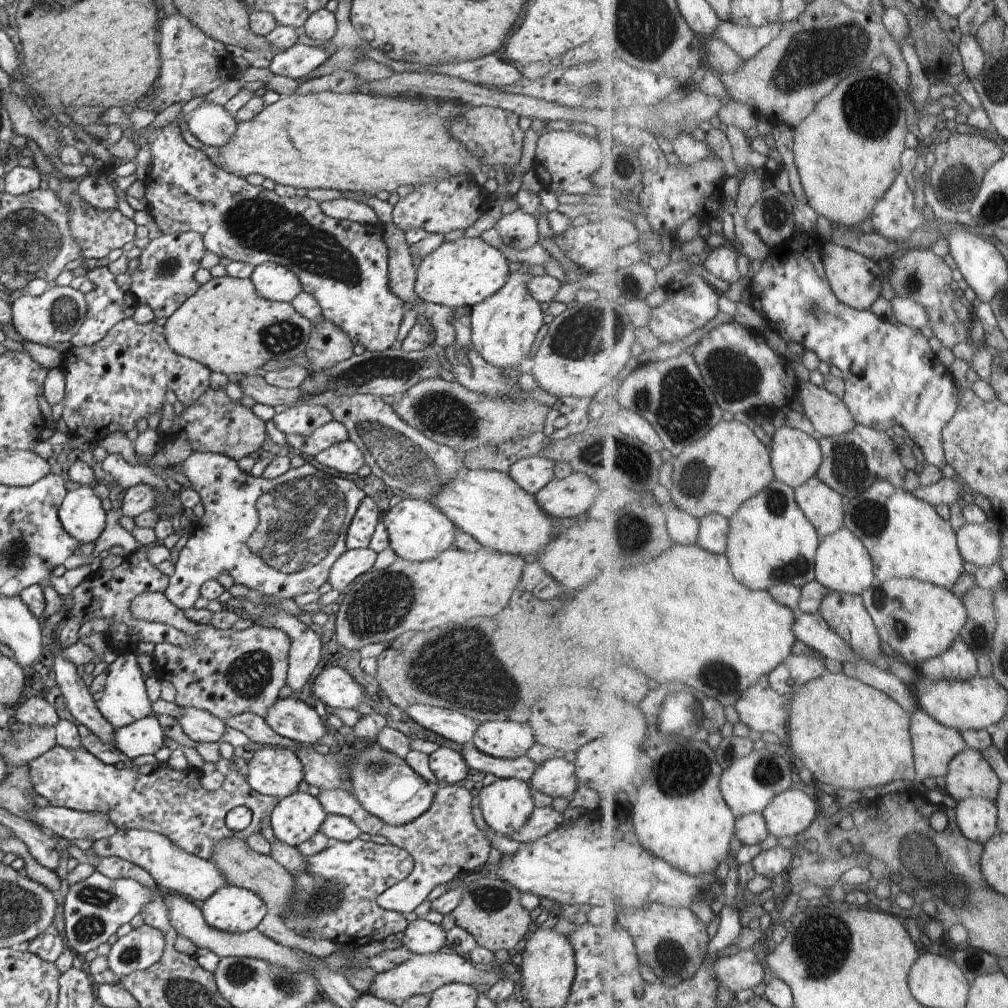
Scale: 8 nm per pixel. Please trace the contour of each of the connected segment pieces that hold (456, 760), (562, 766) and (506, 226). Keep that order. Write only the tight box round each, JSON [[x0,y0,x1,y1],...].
[[429,747,470,785],[528,757,579,801],[493,208,539,250]]

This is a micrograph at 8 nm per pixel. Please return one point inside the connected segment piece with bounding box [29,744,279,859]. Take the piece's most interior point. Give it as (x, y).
(169, 801)

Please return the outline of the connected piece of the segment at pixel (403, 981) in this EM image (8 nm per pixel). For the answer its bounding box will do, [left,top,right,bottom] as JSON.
[367,952,501,1004]

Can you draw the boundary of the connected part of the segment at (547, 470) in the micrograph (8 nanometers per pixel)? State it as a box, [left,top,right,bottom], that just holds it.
[508,454,555,495]

